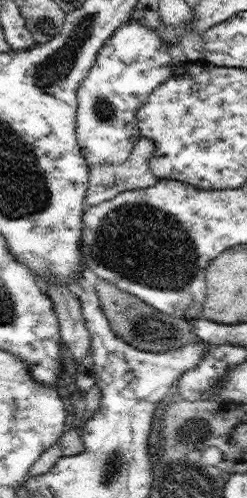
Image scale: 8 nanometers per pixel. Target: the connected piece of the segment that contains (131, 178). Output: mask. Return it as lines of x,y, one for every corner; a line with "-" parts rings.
141,137
132,148
130,157
124,163
100,163
89,166
89,182
87,183
87,195
84,199
84,211
91,206
116,198
116,195
124,191
148,189
159,179
152,173
149,159
155,152
154,142

